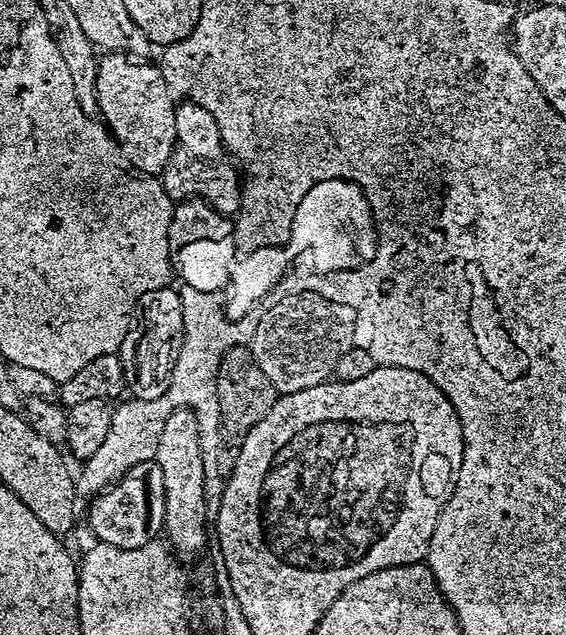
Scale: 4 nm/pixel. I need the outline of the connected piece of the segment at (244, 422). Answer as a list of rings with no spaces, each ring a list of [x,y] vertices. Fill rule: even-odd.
[[[231,344],[223,352],[220,367],[214,376],[218,396],[218,418],[220,419],[221,439],[223,442],[241,442],[250,428],[268,413],[280,396],[278,390],[268,383],[268,377],[254,361],[254,355],[245,345]]]

